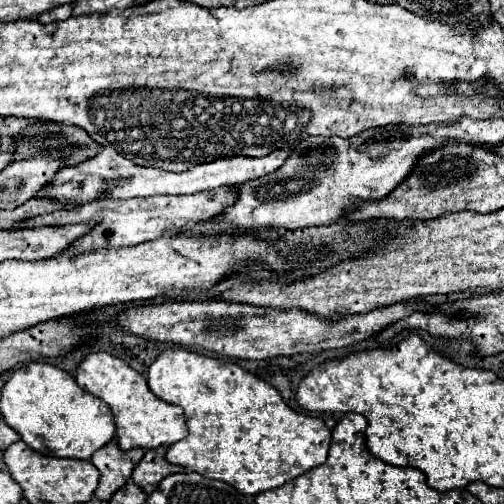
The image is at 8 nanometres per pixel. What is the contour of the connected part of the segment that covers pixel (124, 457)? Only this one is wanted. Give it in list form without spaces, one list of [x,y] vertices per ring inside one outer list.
[[[112,439],[108,445],[98,449],[92,455],[92,465],[100,471],[100,483],[96,487],[96,497],[108,501],[114,491],[126,485],[126,481],[132,475],[134,465],[144,455],[144,449],[134,448],[130,451],[120,451],[116,439]]]

